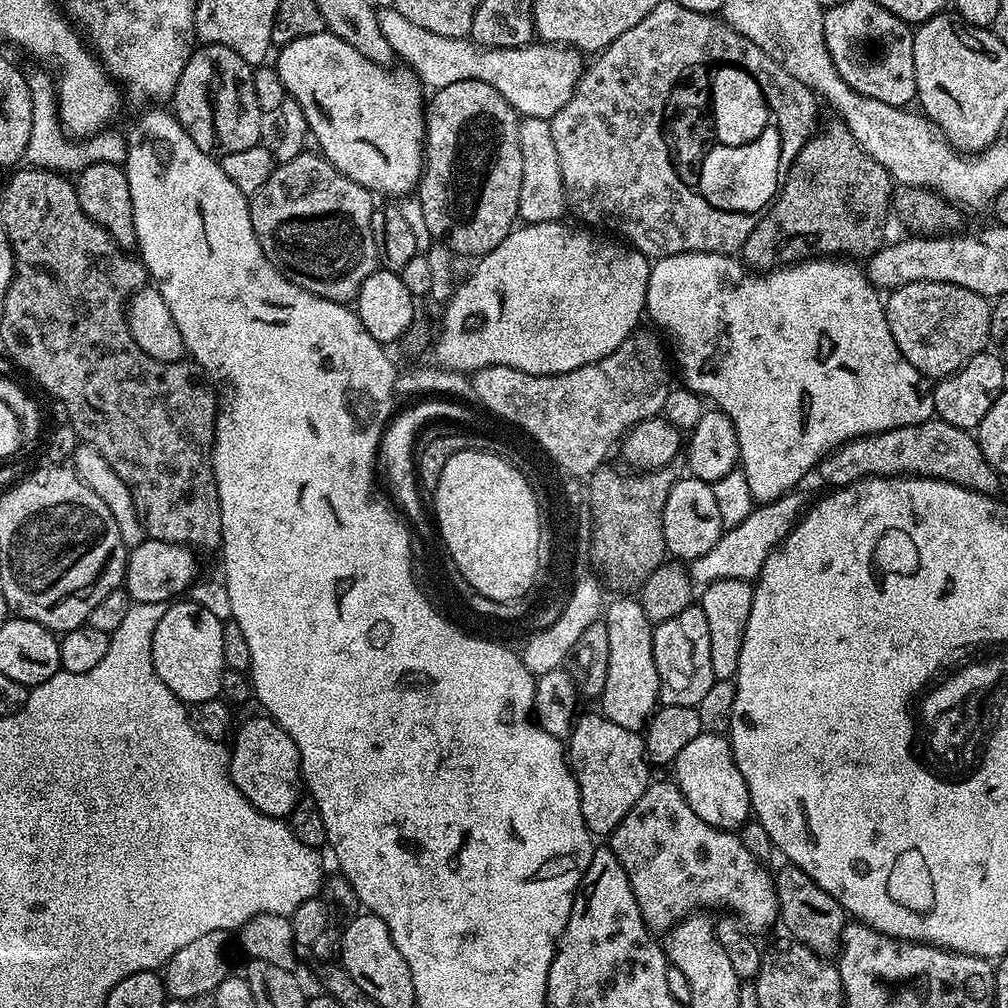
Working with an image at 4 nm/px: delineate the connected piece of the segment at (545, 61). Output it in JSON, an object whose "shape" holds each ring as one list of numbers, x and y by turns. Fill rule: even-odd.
{"shape":[[394,6,381,7,376,17,382,38,390,42,397,57,421,81,432,80,433,89,467,80,486,82,494,86,521,117,534,116,551,121,552,116,570,102,586,67,581,53,562,44,533,42,525,48,485,48,471,38,442,38,442,34,430,34,430,30,422,30,422,26,414,26,414,22,402,18]]}

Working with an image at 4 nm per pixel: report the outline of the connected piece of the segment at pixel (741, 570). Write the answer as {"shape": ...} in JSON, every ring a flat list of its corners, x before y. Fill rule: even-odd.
{"shape":[[779,496,777,500,769,500,753,507,752,512,743,522,738,522,738,526,727,529,720,535,718,542,714,542,714,546,706,550,706,554,702,554,687,565,693,585,707,586,726,578,755,581,769,552,783,544,785,536,791,532,797,522,798,517,790,508,792,502,785,496]]}

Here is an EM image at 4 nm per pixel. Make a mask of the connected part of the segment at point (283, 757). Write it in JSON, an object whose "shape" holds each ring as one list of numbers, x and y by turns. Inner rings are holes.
{"shape":[[259,715,235,729,236,741,230,744,230,775,234,786,262,814,286,818,302,799,298,746,271,716]]}

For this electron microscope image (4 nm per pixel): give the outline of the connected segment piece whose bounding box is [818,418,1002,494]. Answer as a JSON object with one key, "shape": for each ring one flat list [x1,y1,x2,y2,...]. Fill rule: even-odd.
{"shape":[[939,418,847,440,820,461,819,472,832,488,844,488,866,476,899,475,933,476,936,480,945,480,985,494,995,493,995,488,1002,483,1000,473,993,470,990,462,986,462,975,435,967,428,950,426,950,422]]}

